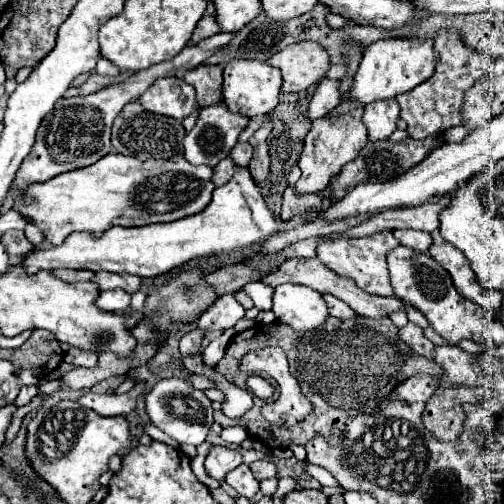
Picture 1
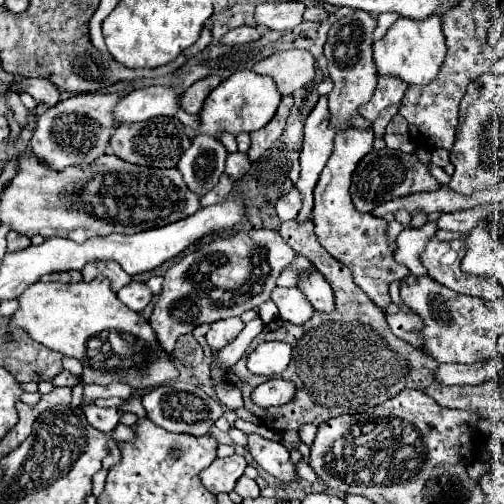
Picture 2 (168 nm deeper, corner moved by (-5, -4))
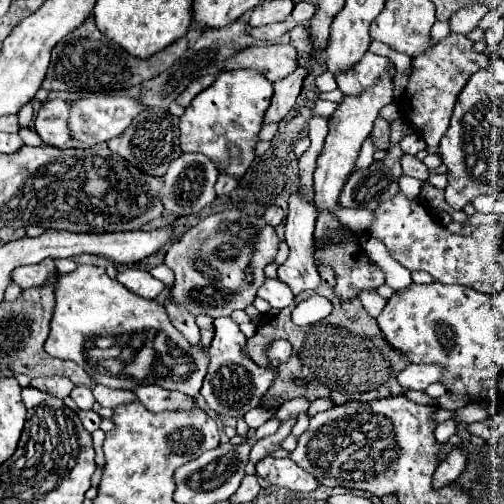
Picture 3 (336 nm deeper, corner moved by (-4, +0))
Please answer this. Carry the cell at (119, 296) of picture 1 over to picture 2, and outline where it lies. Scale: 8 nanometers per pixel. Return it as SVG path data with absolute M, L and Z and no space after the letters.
M135 280L129 282L127 286L123 286L117 292L117 296L127 308L131 308L135 312L141 312L153 300L153 292L147 288L147 284L145 282L135 282Z

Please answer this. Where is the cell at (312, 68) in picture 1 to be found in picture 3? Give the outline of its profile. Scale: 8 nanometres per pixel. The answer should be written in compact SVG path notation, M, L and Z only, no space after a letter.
M272 44L272 46L250 46L236 56L232 56L224 70L234 68L252 68L264 74L270 82L286 78L292 70L298 68L296 48L290 44Z

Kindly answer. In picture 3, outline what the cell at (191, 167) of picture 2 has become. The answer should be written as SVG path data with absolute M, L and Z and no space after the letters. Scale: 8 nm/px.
M204 154L178 156L168 168L164 176L164 188L160 192L160 198L164 202L164 216L170 212L178 212L180 216L200 212L204 206L208 206L216 198L216 192L214 192L216 178L218 178L216 164L210 158L204 158Z

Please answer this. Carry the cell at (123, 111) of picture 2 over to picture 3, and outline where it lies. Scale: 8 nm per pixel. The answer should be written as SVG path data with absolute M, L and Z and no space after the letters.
M88 96L82 100L76 100L72 104L70 112L70 130L72 138L84 144L96 144L96 142L106 142L118 134L124 132L124 128L140 114L146 106L132 98L132 96Z

